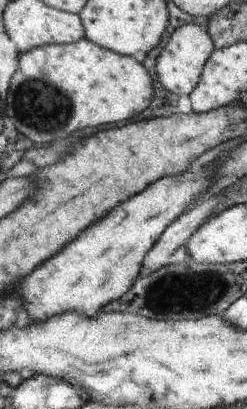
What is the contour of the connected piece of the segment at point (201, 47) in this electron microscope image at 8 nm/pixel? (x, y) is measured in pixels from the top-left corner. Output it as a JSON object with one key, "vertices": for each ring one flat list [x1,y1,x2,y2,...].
{"vertices":[[186,24,176,28,166,47,156,59,157,79,173,94,190,95,192,90,198,85,204,64,208,61,210,54,215,50,214,42,210,34,196,24]]}

